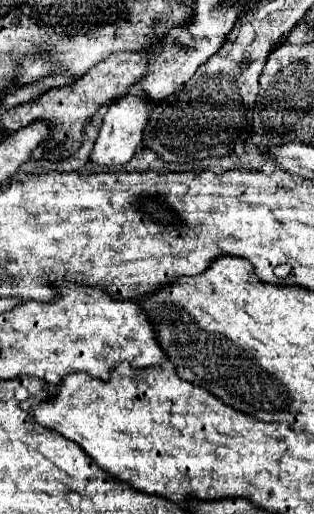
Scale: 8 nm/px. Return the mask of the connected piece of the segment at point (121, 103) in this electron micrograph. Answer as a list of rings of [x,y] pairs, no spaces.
[[[126,94],[124,98],[118,98],[110,104],[106,116],[104,116],[104,122],[102,122],[102,128],[98,132],[98,140],[92,148],[92,154],[90,154],[90,160],[92,162],[98,162],[98,164],[106,164],[106,166],[120,166],[120,164],[126,164],[138,144],[142,142],[142,130],[146,126],[146,122],[150,122],[150,114],[152,114],[152,108],[150,102],[146,102],[146,98],[142,98],[140,94],[138,96],[132,96],[132,94]]]

